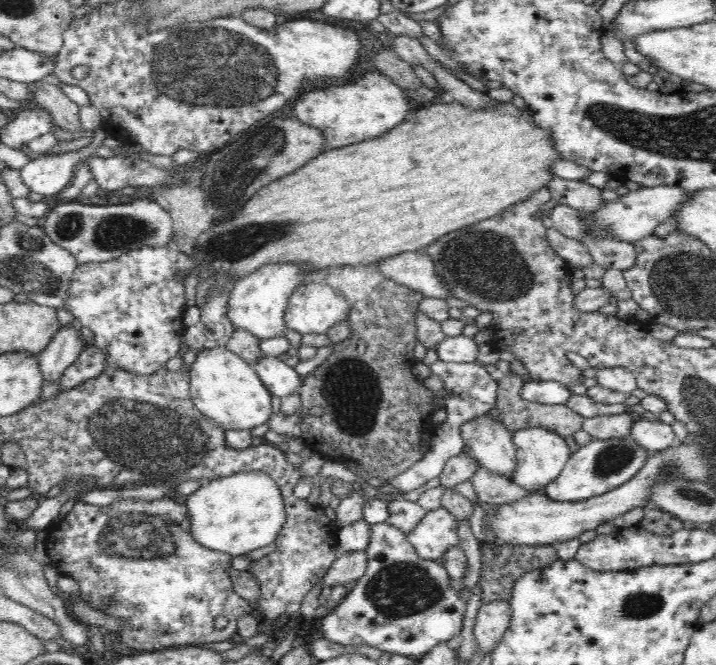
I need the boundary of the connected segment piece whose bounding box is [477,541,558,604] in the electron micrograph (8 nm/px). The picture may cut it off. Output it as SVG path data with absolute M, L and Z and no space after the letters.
M480 543L481 573L479 581L482 591L480 592L481 602L496 602L496 600L509 600L511 590L518 577L524 576L528 571L536 571L550 566L556 559L557 549L555 545L522 545L502 543Z

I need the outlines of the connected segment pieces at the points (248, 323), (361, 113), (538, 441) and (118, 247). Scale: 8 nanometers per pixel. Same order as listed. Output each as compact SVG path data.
M268 264L254 270L236 281L230 290L229 322L235 330L247 330L260 340L279 337L286 329L284 319L292 293L298 285L309 282L308 278L309 272L299 264Z
M368 71L361 79L340 86L324 84L300 95L292 117L320 130L324 135L322 153L362 141L372 140L400 126L412 113L404 89L377 71Z
M539 426L516 430L512 433L512 440L516 448L516 466L511 474L511 481L525 490L538 490L552 482L561 473L572 454L564 437Z
M136 196L128 203L94 206L68 201L54 206L41 225L57 246L68 250L79 265L114 260L121 254L143 247L161 248L175 243L173 220L156 202Z

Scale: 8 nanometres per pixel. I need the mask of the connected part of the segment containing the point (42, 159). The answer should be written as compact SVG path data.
M100 126L94 130L92 141L87 147L64 154L48 154L35 158L20 169L21 178L31 192L44 197L56 197L72 183L79 165L85 158L93 155L106 138L106 131Z

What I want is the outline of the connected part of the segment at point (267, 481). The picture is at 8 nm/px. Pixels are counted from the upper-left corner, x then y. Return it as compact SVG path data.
M240 472L205 482L183 503L195 541L234 557L272 544L287 519L280 487L264 472Z

